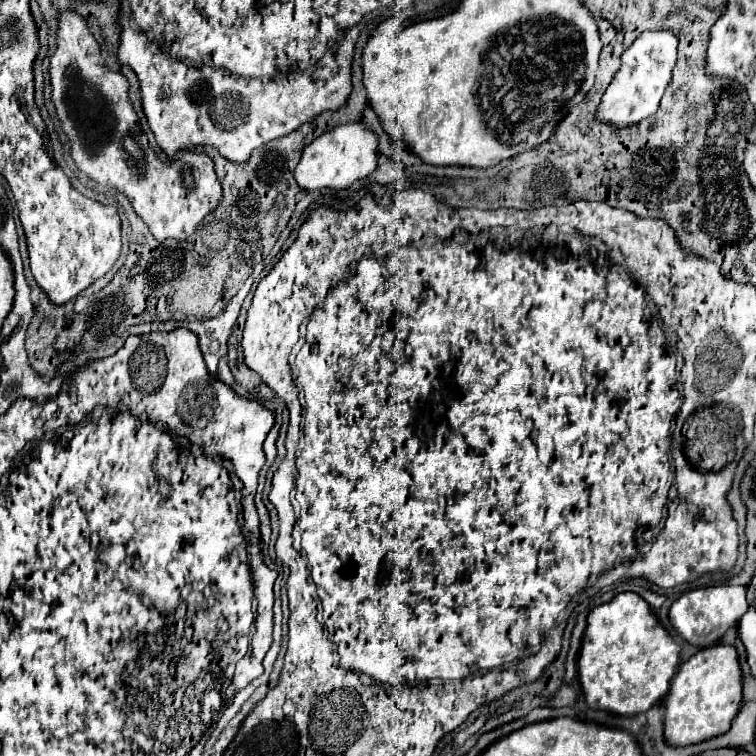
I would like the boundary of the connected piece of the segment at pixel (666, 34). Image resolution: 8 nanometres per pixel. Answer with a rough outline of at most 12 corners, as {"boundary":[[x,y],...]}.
{"boundary":[[641,33],[621,55],[595,117],[615,127],[655,115],[677,35]]}

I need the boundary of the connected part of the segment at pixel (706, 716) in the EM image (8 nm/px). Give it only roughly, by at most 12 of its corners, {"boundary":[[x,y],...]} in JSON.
{"boundary":[[733,645],[681,663],[665,699],[675,747],[729,731],[743,701]]}

